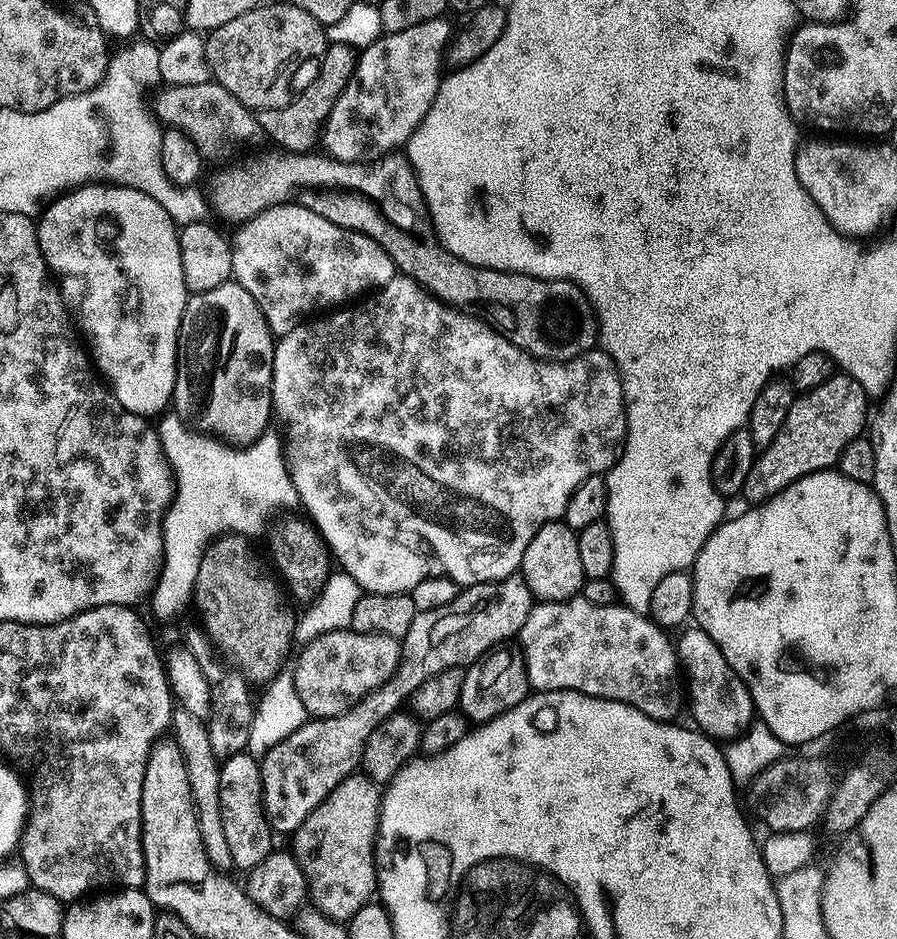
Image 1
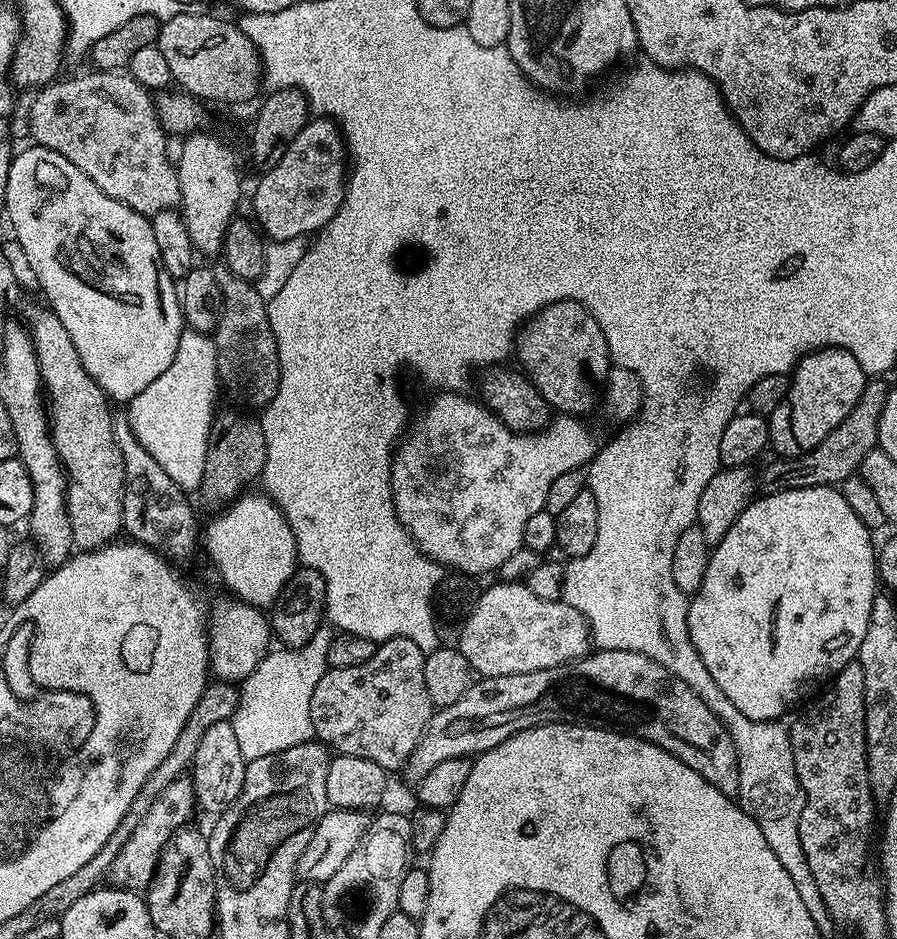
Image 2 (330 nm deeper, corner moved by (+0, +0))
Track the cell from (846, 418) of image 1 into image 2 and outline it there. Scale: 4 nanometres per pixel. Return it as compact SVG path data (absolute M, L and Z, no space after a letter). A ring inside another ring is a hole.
M819 348L802 357L790 376L786 398L767 417L770 448L777 457L804 457L862 398L866 377L858 358L841 348Z

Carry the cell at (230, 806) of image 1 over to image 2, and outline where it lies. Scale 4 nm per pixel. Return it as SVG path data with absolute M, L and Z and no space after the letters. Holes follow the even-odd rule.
M181 778L164 788L162 794L152 801L150 810L146 810L146 814L135 821L136 829L133 827L129 831L126 842L112 863L111 883L125 890L147 889L156 875L156 863L169 838L191 821L188 819L197 808L196 791L192 788L191 779Z

